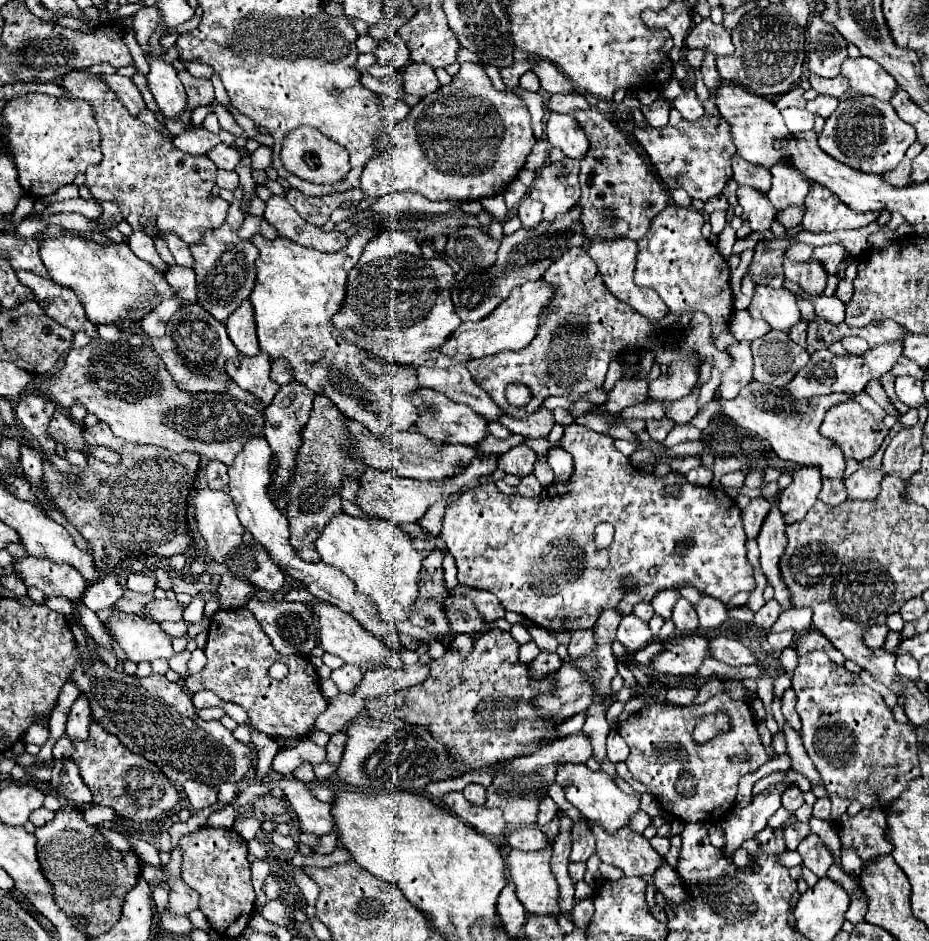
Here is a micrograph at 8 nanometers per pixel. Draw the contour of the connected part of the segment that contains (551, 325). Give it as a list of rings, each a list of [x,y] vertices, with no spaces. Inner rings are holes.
[[[574,246],[564,252],[564,256],[560,256],[540,280],[550,284],[556,294],[540,314],[536,340],[520,352],[498,352],[466,364],[476,384],[480,384],[496,406],[512,418],[528,418],[538,412],[550,396],[566,396],[570,402],[586,398],[588,392],[604,384],[612,358],[624,358],[628,354],[640,356],[658,346],[672,346],[674,338],[678,338],[678,330],[660,328],[658,320],[642,316],[610,294],[586,248]],[[512,382],[522,382],[532,390],[534,398],[528,406],[514,408],[506,402],[504,388]]]

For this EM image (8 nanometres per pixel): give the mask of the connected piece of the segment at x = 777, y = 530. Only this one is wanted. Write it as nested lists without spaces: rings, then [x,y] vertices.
[[[772,504],[756,540],[760,546],[762,570],[768,578],[768,582],[774,586],[774,598],[780,600],[780,604],[784,604],[784,610],[786,610],[786,608],[790,608],[790,596],[788,596],[788,590],[784,588],[784,582],[780,580],[780,570],[778,570],[778,562],[780,562],[780,556],[782,556],[784,544],[786,544],[784,528],[786,528],[786,524],[780,516],[780,510],[776,504]]]

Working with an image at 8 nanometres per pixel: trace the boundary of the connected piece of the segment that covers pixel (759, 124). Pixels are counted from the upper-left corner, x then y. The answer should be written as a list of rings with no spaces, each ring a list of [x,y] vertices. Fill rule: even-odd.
[[[722,84],[716,90],[716,108],[720,110],[722,118],[732,128],[732,138],[734,138],[734,144],[738,148],[740,158],[744,158],[752,164],[764,166],[768,170],[776,164],[784,164],[784,166],[790,166],[794,172],[798,172],[796,166],[792,166],[790,160],[784,158],[782,152],[774,146],[774,140],[788,140],[790,138],[788,128],[780,116],[780,110],[776,108],[774,102],[770,102],[762,96],[750,94],[744,88],[740,88],[738,84]]]

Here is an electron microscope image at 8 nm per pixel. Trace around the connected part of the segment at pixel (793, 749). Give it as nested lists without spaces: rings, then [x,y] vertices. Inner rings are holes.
[[[788,724],[784,726],[784,734],[786,734],[786,742],[788,742],[786,754],[788,754],[790,760],[792,760],[792,768],[798,770],[798,772],[802,772],[802,774],[812,782],[812,790],[814,790],[814,794],[816,794],[818,798],[826,796],[824,784],[820,784],[820,776],[816,774],[816,768],[814,768],[812,760],[808,758],[808,754],[804,752],[804,748],[800,746],[800,740],[802,740],[800,734],[798,734],[796,730],[792,730]]]

